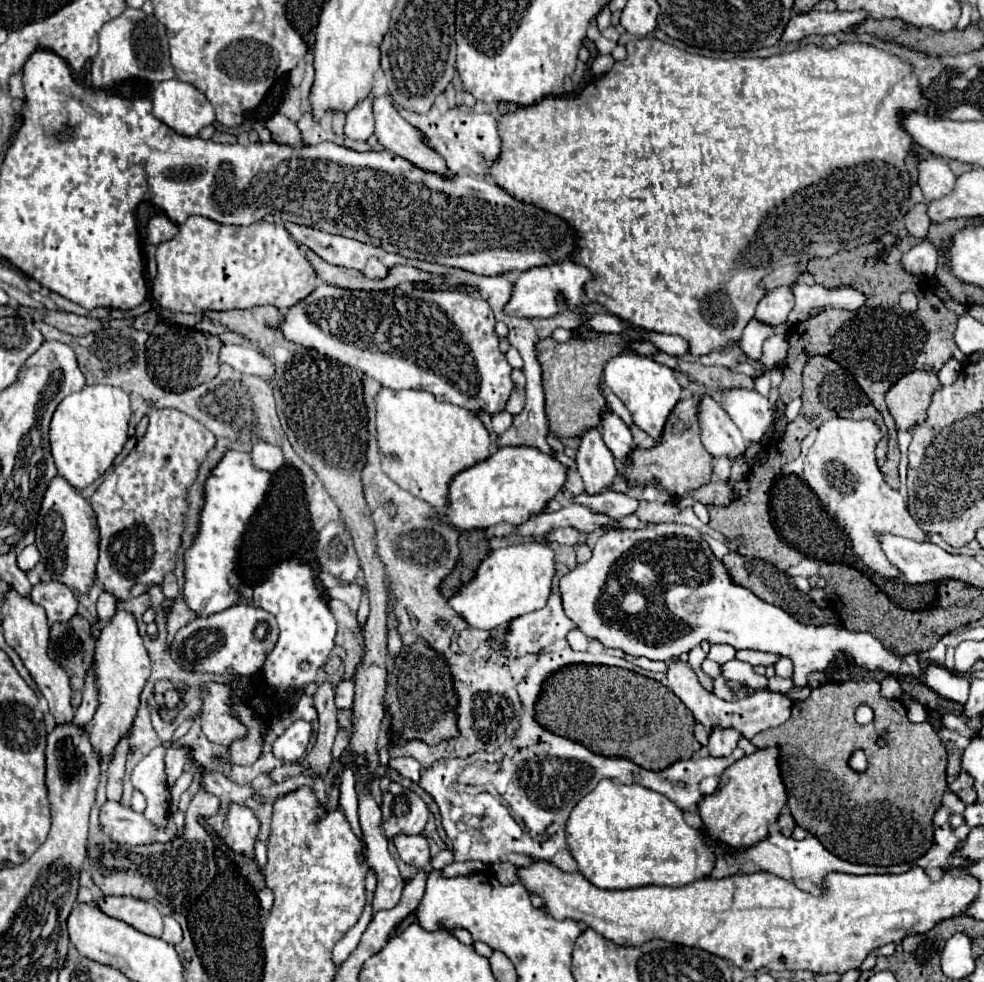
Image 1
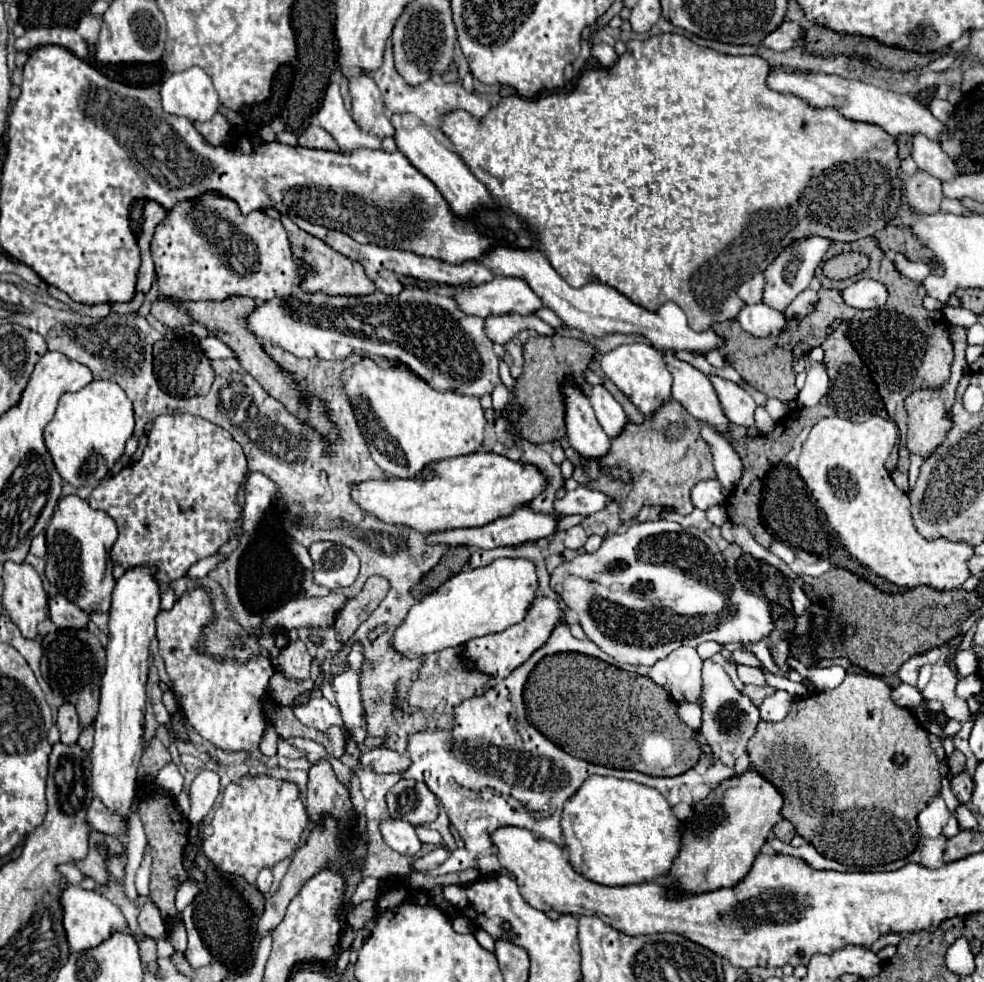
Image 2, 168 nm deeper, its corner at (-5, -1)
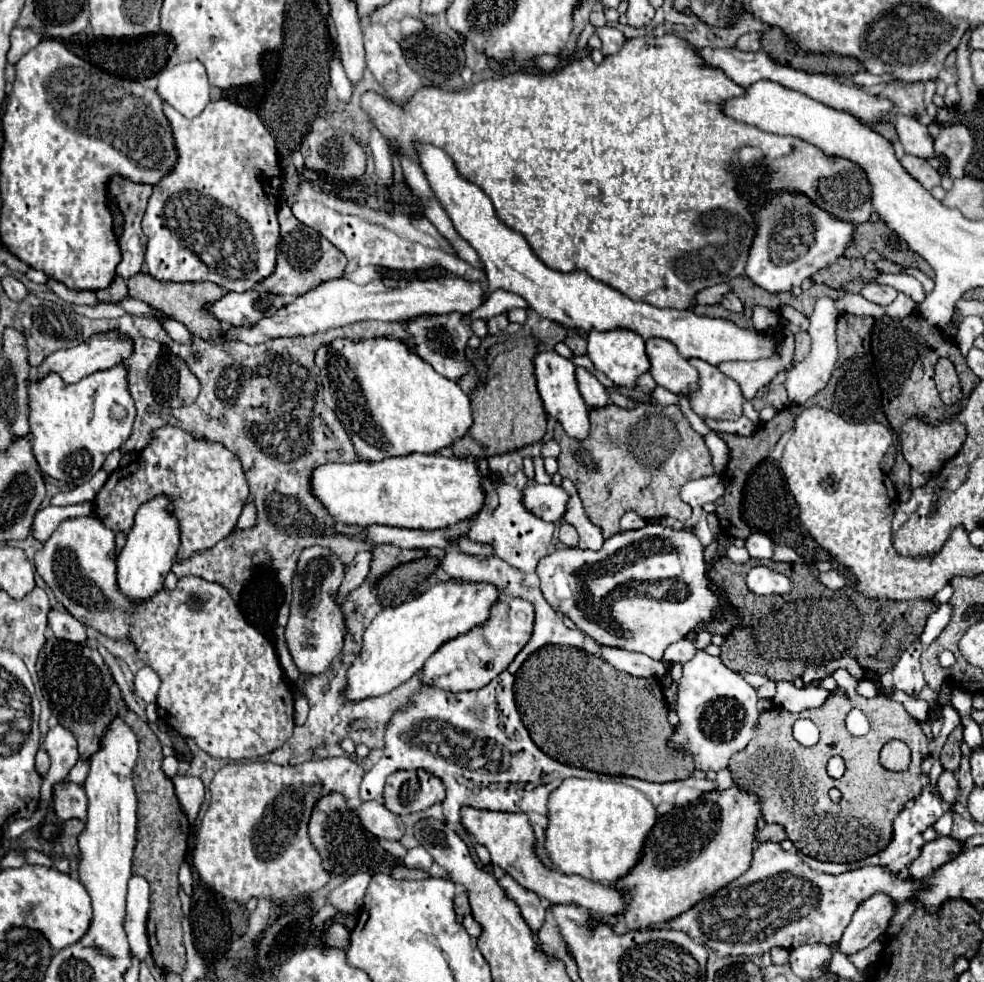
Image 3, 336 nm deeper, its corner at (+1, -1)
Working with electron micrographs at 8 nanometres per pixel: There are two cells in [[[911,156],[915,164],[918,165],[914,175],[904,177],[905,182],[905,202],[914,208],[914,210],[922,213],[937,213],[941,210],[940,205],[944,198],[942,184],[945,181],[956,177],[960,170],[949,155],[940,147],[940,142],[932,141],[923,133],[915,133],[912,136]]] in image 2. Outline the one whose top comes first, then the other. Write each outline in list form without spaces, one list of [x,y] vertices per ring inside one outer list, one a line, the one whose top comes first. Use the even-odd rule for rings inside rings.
[[[923,133],[912,136],[911,156],[922,172],[940,181],[948,181],[960,173],[955,160],[945,153],[940,142],[932,141]]]
[[[917,169],[911,177],[904,177],[905,182],[905,202],[922,213],[937,213],[941,210],[940,205],[944,198],[942,184],[943,181],[930,176],[930,173]]]

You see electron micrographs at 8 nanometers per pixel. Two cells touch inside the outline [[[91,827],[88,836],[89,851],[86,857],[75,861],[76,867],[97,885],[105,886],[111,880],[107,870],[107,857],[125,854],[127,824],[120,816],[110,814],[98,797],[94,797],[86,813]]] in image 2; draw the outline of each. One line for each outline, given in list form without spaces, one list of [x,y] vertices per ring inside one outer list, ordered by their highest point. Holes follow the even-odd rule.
[[[94,797],[90,803],[86,813],[86,823],[91,827],[91,830],[96,830],[106,835],[119,836],[121,839],[126,837],[126,822],[120,816],[110,814],[98,797]]]
[[[91,830],[88,842],[89,851],[85,858],[75,861],[76,867],[97,885],[105,886],[111,880],[107,870],[107,857],[112,854],[125,854],[125,841],[119,836]]]

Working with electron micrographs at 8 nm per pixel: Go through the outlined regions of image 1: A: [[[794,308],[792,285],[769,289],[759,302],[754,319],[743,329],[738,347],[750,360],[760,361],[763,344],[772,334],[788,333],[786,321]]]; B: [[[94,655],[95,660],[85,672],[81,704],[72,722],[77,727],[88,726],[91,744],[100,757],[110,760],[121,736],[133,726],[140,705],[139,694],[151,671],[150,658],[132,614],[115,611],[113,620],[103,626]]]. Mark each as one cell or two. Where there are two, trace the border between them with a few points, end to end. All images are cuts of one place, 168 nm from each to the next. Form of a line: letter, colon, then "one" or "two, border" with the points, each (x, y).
A: two, border (754, 319), (774, 326), (780, 323), (785, 324)
B: two, border (95, 660), (94, 670), (99, 696), (96, 710), (88, 725)

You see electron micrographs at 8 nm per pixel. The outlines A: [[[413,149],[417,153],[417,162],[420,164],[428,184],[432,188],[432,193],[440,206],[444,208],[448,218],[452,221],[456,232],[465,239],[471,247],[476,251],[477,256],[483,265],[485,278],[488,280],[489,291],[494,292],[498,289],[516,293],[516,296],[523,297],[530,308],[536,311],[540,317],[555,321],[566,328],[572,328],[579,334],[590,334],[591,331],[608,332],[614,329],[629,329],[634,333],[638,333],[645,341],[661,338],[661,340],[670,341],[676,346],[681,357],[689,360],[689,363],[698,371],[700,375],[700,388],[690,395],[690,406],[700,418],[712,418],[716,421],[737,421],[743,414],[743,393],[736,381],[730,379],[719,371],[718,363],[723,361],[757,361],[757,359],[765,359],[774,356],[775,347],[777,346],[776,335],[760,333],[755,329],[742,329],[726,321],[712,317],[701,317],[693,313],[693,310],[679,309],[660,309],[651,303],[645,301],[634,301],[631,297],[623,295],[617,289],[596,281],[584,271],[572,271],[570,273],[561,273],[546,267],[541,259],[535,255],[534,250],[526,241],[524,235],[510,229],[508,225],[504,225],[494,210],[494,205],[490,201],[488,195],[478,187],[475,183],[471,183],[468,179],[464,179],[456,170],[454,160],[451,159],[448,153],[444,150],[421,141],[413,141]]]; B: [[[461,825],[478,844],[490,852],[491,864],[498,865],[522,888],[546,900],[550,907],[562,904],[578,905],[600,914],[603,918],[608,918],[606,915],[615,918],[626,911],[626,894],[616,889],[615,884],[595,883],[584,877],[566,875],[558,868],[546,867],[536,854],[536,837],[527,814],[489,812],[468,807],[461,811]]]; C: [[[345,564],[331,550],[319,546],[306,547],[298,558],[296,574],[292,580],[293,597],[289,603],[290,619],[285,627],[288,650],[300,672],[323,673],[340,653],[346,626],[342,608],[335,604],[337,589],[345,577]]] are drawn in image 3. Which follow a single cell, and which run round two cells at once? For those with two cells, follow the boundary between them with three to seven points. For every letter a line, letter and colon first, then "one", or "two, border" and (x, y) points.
A: two, border (689, 360), (700, 358), (714, 365)
B: one
C: one

